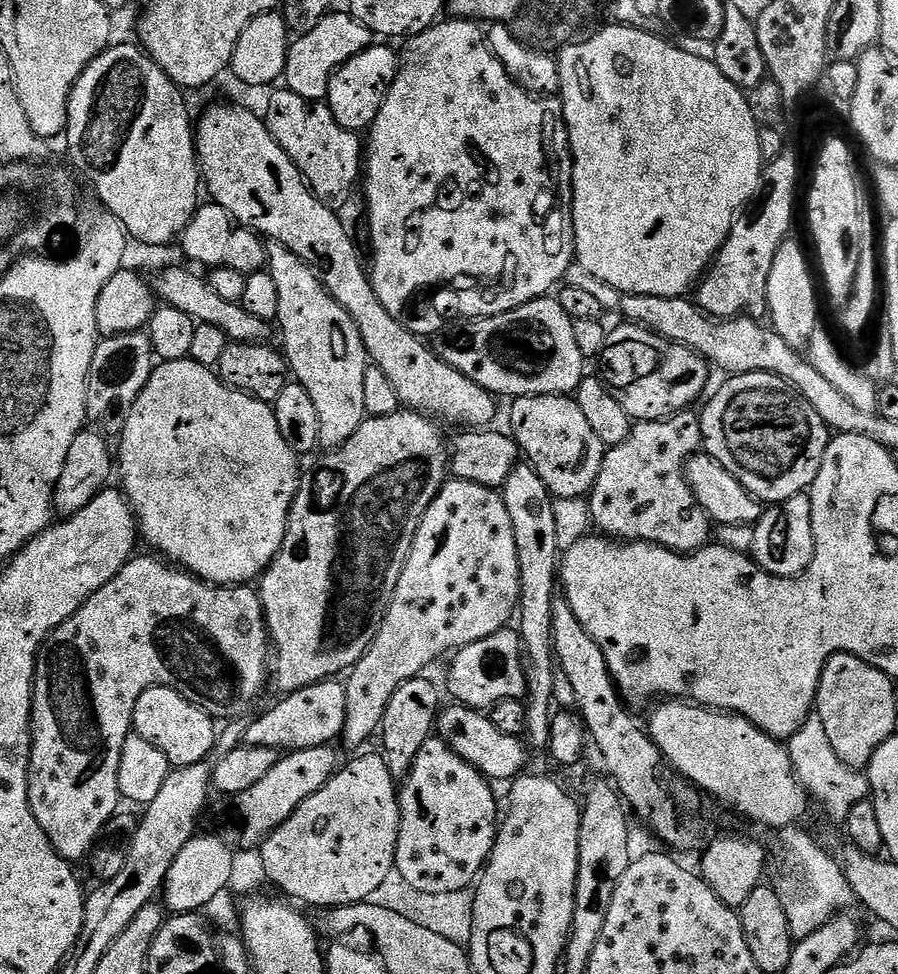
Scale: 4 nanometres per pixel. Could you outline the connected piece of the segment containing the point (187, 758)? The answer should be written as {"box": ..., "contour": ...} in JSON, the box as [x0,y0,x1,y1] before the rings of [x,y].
{"box":[132,688,218,768],"contour":[[[151,688],[138,698],[132,715],[132,732],[146,738],[146,742],[158,746],[166,754],[169,765],[177,768],[205,763],[212,748],[218,744],[218,724],[194,702],[190,702],[173,688]]]}

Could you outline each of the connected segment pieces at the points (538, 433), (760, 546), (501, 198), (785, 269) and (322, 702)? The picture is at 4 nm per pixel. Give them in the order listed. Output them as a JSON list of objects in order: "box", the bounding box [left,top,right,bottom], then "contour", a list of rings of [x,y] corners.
[{"box":[510,395,605,500],"contour":[[[571,395],[566,396],[518,396],[511,401],[512,404],[512,428],[510,435],[526,457],[527,463],[546,482],[546,486],[552,492],[556,500],[562,498],[587,497],[596,484],[598,474],[602,470],[605,447],[594,434],[586,414],[582,414],[582,406]]]},{"box":[750,494,816,576],"contour":[[[801,494],[765,507],[761,511],[760,521],[754,525],[754,546],[750,555],[759,568],[766,570],[772,576],[797,576],[805,572],[816,556],[816,522],[811,495]]]},{"box":[362,18,576,338],"contour":[[[444,18],[417,36],[407,37],[405,44],[408,45],[404,52],[402,48],[399,53],[398,74],[378,110],[378,118],[367,133],[368,140],[366,136],[362,192],[364,188],[364,196],[368,199],[368,232],[372,235],[370,279],[374,294],[378,294],[378,302],[386,306],[399,324],[421,338],[429,338],[443,333],[453,322],[478,320],[481,316],[497,316],[514,310],[539,296],[549,295],[553,291],[551,288],[555,289],[563,281],[576,254],[572,225],[572,147],[564,121],[564,105],[556,98],[537,98],[527,87],[515,84],[504,69],[505,61],[494,55],[485,29],[477,21]]]},{"box":[766,238,820,350],"contour":[[[792,238],[785,240],[784,245],[778,250],[778,254],[774,256],[774,266],[770,269],[766,312],[769,317],[772,315],[770,326],[774,331],[782,334],[782,339],[785,342],[790,342],[790,346],[804,350],[813,343],[814,337],[817,335],[816,323],[820,320],[820,308],[816,305],[816,288],[818,292],[818,284],[817,281],[816,284],[812,281],[812,272],[808,269],[807,254],[795,244],[794,240]]]},{"box":[243,678,346,754],"contour":[[[329,678],[320,680],[316,684],[306,686],[297,692],[287,693],[273,708],[268,708],[256,721],[250,723],[244,729],[243,743],[250,746],[270,746],[276,748],[282,754],[297,752],[303,748],[313,748],[323,744],[331,745],[332,739],[339,737],[344,730],[346,722],[346,690],[339,679]]]}]

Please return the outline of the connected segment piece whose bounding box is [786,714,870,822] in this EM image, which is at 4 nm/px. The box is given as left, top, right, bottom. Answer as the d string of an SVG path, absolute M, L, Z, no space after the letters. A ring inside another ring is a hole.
M811 715L796 733L786 741L790 754L792 770L796 774L801 786L813 801L820 803L820 808L836 822L843 822L850 809L858 806L858 802L869 799L867 775L861 769L846 766L838 754L834 754L834 746L830 746L830 737L822 726L822 718Z

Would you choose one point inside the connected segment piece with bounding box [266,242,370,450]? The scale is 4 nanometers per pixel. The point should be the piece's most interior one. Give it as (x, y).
(325, 354)

